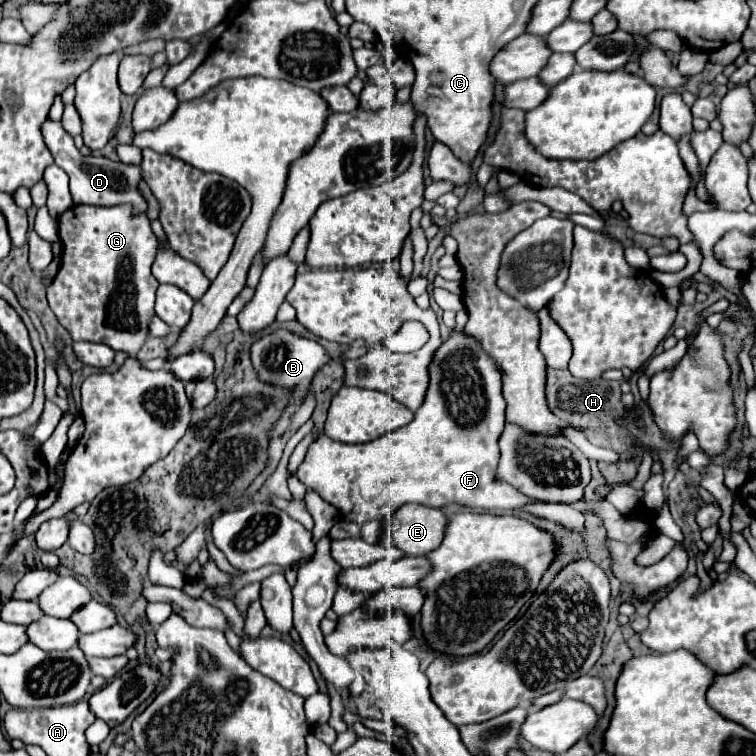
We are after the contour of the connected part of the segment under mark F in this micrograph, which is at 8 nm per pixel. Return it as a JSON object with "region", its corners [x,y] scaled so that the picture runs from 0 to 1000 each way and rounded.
{"region":[[[587,413],[587,429],[595,434],[598,444],[585,452],[585,458],[571,468],[566,484],[566,516],[558,537],[550,542],[548,556],[511,577],[503,577],[484,587],[452,587],[423,577],[407,593],[402,611],[394,616],[394,635],[418,648],[431,664],[444,669],[458,688],[487,690],[487,688],[511,688],[521,680],[525,671],[534,667],[558,667],[569,672],[585,672],[593,667],[611,667],[619,672],[661,672],[680,675],[696,664],[709,664],[685,653],[672,638],[661,635],[656,627],[661,593],[659,579],[667,569],[667,545],[669,532],[664,524],[664,495],[659,492],[656,479],[648,468],[640,466],[638,455],[627,444],[616,444],[603,437],[603,423],[598,413]]]}

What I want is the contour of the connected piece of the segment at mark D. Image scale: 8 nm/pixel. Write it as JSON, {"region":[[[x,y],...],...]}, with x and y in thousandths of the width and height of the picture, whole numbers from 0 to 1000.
{"region":[[[58,161],[56,180],[63,193],[63,198],[71,206],[71,214],[87,225],[93,233],[93,257],[98,270],[119,270],[119,272],[159,272],[172,270],[175,283],[190,283],[196,280],[196,267],[183,251],[183,243],[188,238],[188,222],[177,217],[164,217],[156,212],[146,212],[138,206],[108,206],[106,198],[98,193],[95,183],[85,175],[79,161]]]}

